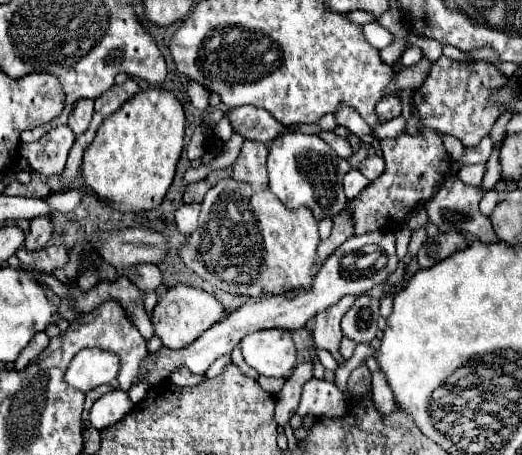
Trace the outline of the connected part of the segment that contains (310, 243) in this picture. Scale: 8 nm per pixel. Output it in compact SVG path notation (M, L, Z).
M233 178L219 180L203 200L199 228L187 238L185 246L181 248L181 260L203 278L203 270L219 270L219 290L229 292L233 296L259 296L263 292L269 294L283 294L297 286L309 288L311 278L317 270L315 266L315 250L319 244L319 222L305 206L291 210L271 194L269 188L255 192L247 182L235 182Z

